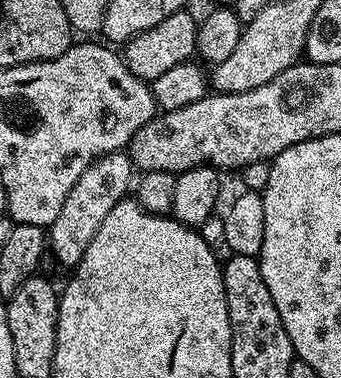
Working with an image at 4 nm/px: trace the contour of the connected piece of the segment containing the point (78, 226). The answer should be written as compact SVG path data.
M112 151L109 155L99 155L91 165L78 177L78 181L70 189L62 210L58 213L58 221L47 228L47 246L50 248L50 255L67 269L74 269L82 261L90 241L94 241L94 233L106 221L106 213L114 209L120 200L129 194L134 183L134 164L127 154Z

